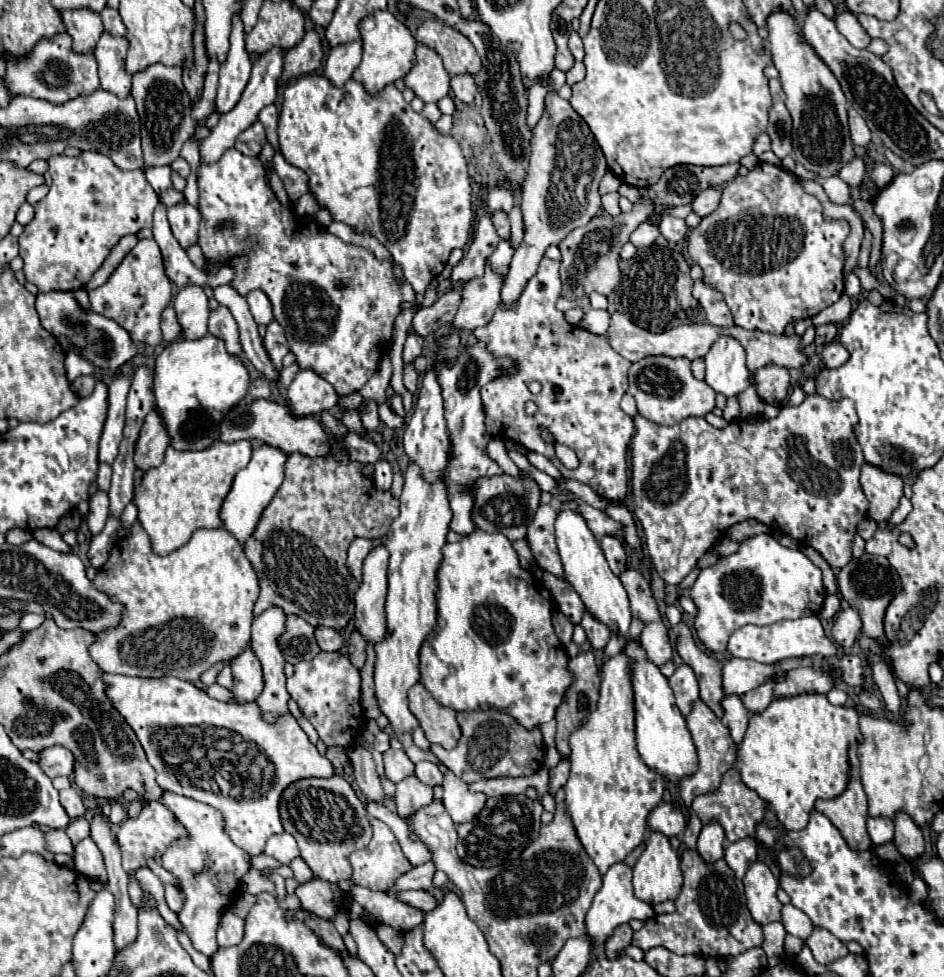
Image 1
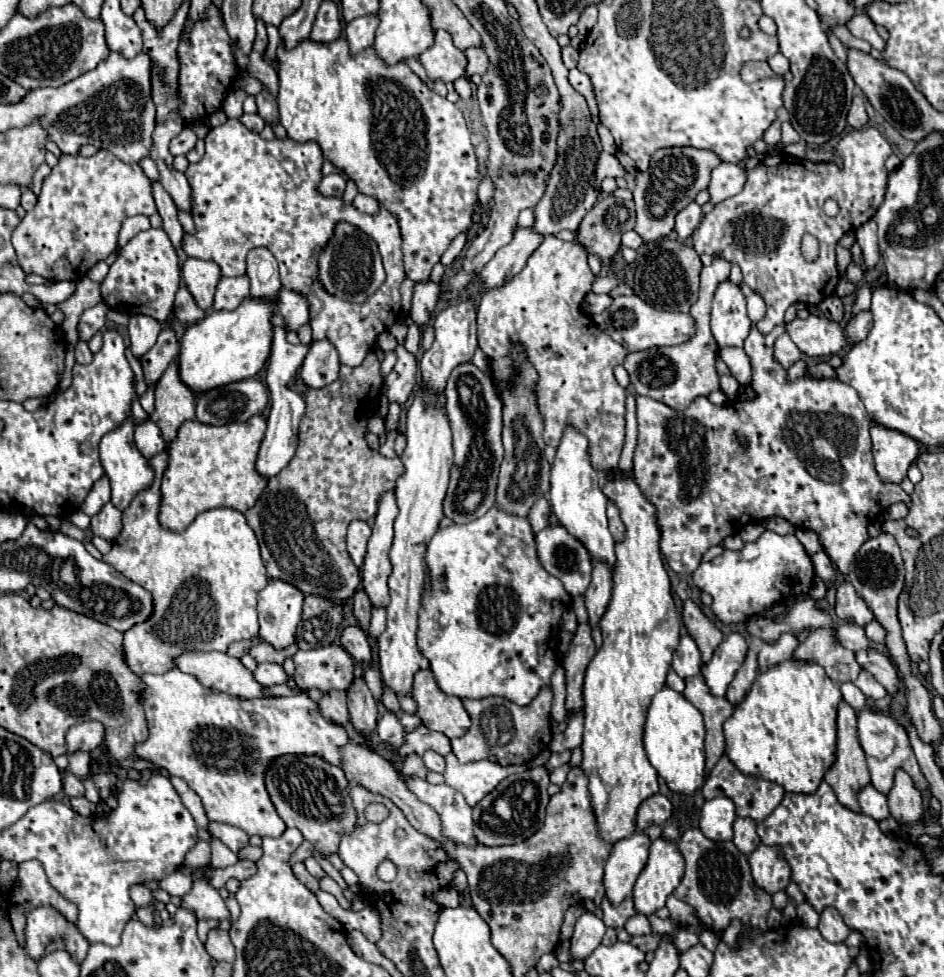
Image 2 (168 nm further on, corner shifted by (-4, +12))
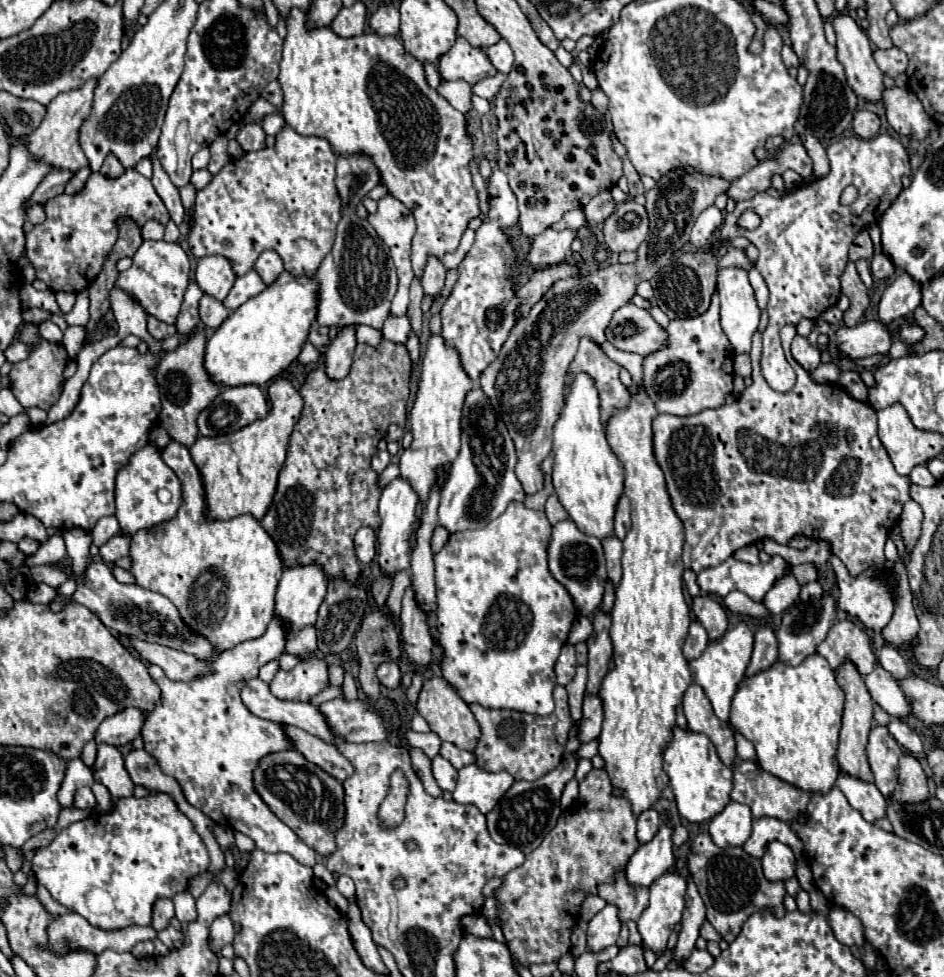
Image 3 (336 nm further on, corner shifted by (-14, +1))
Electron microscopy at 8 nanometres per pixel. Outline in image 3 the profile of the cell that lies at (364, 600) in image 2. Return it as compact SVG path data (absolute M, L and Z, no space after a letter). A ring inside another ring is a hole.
M377 579L371 587L371 595L377 603L377 607L383 607L385 601L387 601L387 595L391 591L391 579Z

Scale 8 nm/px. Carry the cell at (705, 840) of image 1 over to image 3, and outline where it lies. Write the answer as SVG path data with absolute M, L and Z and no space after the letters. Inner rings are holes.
M731 801L709 821L709 835L717 847L741 847L751 835L751 809Z

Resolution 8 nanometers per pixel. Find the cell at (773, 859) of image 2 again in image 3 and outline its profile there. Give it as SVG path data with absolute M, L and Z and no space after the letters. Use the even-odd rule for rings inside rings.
M779 841L769 843L761 863L763 863L763 873L769 881L787 881L795 877L795 855L791 847Z

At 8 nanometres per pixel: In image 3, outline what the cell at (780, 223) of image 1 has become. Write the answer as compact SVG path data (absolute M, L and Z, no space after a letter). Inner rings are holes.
M877 135L875 139L845 137L839 143L829 145L827 155L831 161L831 171L827 177L815 179L809 185L799 185L797 191L791 191L783 197L773 197L761 191L753 199L737 203L735 211L725 215L715 241L719 243L733 237L747 237L759 249L757 271L763 275L769 287L769 325L763 333L761 371L769 387L779 393L787 393L795 385L795 371L787 363L781 349L781 327L797 325L803 317L817 319L825 309L837 305L841 295L839 275L849 261L849 245L859 231L881 219L883 211L903 189L901 175L911 173L905 147L891 135ZM847 185L855 185L859 189L859 199L849 207L843 207L839 197ZM745 209L755 209L761 217L761 225L755 231L739 229L735 225L737 217ZM833 213L839 213L841 221L833 221Z

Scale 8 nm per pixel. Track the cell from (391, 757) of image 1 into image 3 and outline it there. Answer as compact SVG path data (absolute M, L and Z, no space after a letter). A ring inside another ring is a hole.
M441 743L441 755L447 761L451 761L451 765L455 769L461 769L461 767L465 767L465 765L469 765L469 763L475 761L475 757L473 757L471 751L463 751L463 749L455 747L453 743Z

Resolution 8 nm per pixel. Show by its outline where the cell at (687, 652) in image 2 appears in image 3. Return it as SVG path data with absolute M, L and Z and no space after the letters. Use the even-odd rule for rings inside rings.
M693 621L691 629L689 629L689 635L685 639L685 645L683 645L685 659L691 661L691 659L695 659L695 655L703 655L703 647L707 647L707 643L709 643L707 631L703 629L701 623Z

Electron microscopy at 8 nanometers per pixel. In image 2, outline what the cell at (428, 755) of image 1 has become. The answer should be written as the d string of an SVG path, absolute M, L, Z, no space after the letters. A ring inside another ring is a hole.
M455 754L445 756L445 784L459 790L465 796L465 802L469 806L475 806L479 800L483 800L503 778L513 774L517 768L513 766L499 766L491 760L479 760L461 764Z

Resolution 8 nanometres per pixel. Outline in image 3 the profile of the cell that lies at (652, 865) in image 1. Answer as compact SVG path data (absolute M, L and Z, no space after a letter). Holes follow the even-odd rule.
M665 871L649 887L649 905L637 921L637 929L643 937L643 945L661 953L667 947L667 939L681 921L687 895L687 879L677 871Z

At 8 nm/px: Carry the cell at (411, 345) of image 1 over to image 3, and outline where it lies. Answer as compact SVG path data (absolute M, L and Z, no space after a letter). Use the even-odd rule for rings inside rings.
M431 257L429 263L427 263L427 267L425 267L425 273L421 277L423 293L429 295L429 297L433 297L433 299L437 299L439 293L441 293L441 289L443 289L443 285L445 285L445 273L447 271L445 271L443 263L439 259Z

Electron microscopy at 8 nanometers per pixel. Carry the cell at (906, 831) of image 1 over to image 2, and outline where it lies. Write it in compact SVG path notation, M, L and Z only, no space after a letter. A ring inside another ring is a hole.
M903 770L895 772L895 784L887 794L889 812L899 824L915 824L923 816L921 794L915 788L911 776Z

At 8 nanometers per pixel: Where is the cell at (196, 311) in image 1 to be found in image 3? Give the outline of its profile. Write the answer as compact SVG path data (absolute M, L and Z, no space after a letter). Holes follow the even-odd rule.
M219 255L203 257L195 271L195 283L199 285L199 289L219 301L223 301L227 297L235 279L237 279L237 275L233 273L231 263Z

